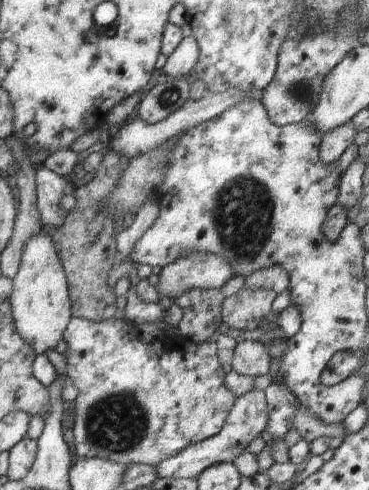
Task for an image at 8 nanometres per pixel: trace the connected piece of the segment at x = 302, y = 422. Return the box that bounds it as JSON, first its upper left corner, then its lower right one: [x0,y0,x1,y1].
[291,404,347,442]

